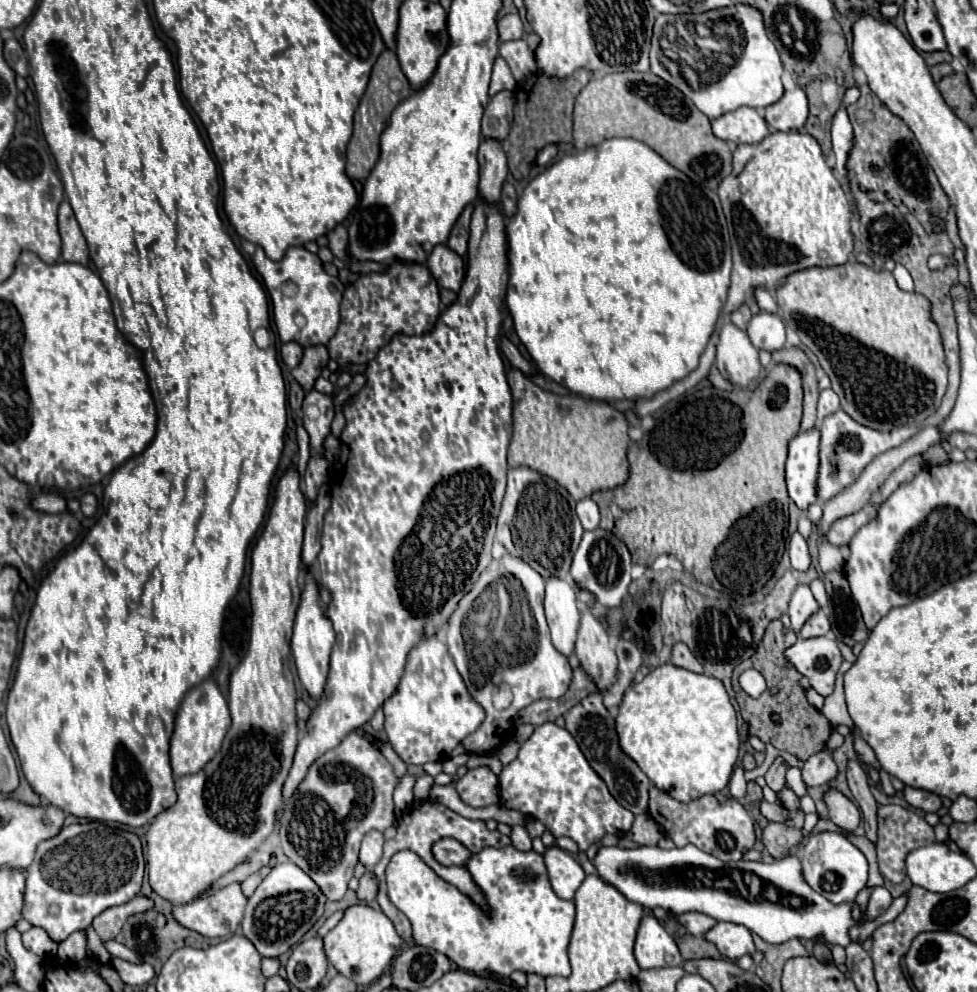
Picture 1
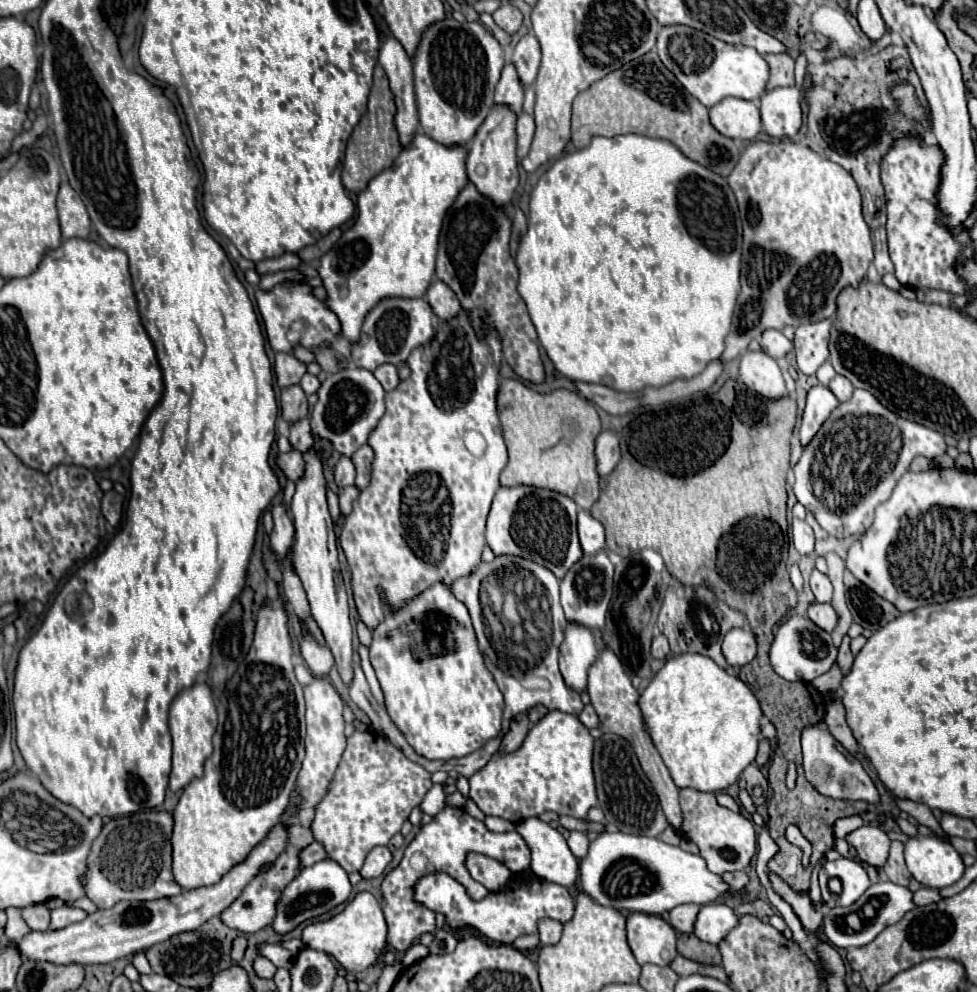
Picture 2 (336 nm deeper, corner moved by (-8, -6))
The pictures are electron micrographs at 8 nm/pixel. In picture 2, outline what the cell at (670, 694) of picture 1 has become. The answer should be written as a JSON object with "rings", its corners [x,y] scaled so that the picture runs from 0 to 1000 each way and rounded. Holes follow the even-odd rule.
{"rings":[[[696,659],[684,663],[665,692],[655,700],[655,714],[661,736],[676,758],[688,786],[694,794],[712,794],[719,798],[737,798],[753,790],[759,776],[772,768],[778,742],[778,710],[770,696],[757,683],[745,679],[733,667],[719,659]]]}

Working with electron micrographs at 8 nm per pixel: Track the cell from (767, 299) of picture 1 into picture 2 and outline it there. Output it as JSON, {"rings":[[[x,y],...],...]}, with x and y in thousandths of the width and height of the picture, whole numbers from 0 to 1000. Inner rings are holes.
{"rings":[[[841,323],[815,331],[813,353],[817,371],[823,377],[833,377],[839,367],[847,363],[847,337],[854,323]]]}

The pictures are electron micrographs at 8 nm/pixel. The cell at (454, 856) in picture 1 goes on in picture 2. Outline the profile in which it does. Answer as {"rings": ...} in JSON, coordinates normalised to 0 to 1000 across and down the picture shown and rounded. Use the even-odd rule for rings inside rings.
{"rings":[[[479,861],[477,869],[483,885],[491,889],[502,899],[508,899],[520,891],[520,885],[524,885],[524,879],[510,867],[493,863],[493,861]]]}

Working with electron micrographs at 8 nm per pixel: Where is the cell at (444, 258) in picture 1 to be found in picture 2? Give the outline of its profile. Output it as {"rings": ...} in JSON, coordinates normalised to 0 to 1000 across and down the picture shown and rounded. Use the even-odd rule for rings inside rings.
{"rings":[[[444,282],[436,294],[436,302],[438,306],[442,308],[444,317],[452,323],[461,323],[465,319],[471,317],[471,304],[467,302],[467,298],[463,296],[463,292],[450,284],[450,282]]]}

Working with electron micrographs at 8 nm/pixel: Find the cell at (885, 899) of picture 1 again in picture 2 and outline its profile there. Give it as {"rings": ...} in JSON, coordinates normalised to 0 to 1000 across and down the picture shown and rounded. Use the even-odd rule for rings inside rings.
{"rings":[[[942,895],[940,899],[936,899],[936,909],[940,913],[948,913],[948,911],[954,911],[960,907],[964,907],[964,903],[962,903],[962,897],[958,897],[958,895]]]}

